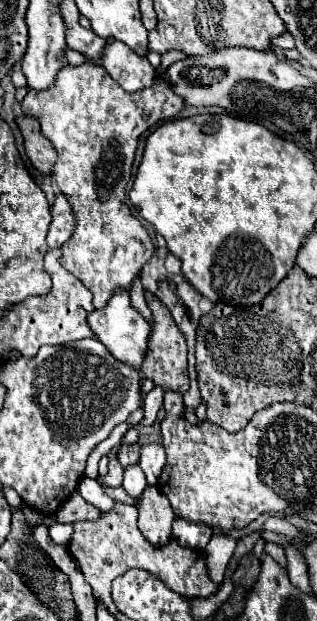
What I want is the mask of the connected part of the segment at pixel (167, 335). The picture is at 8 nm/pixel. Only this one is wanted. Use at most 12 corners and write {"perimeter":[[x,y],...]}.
{"perimeter":[[148,290],[152,334],[142,374],[164,390],[188,390],[186,342]]}

